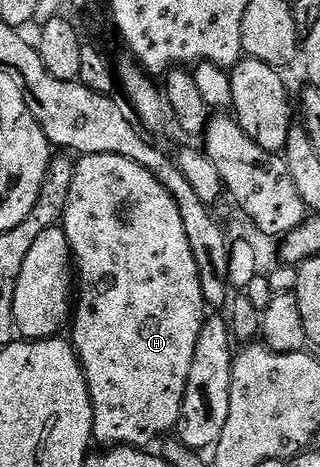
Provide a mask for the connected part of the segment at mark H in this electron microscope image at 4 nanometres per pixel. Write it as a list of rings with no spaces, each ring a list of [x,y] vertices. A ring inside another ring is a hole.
[[[85,154],[75,163],[75,167],[74,184],[70,184],[70,200],[64,209],[62,228],[68,237],[74,259],[74,270],[78,275],[78,297],[74,302],[74,317],[70,322],[70,331],[72,330],[70,341],[80,358],[90,392],[94,412],[92,436],[97,443],[101,442],[101,447],[104,448],[114,446],[148,448],[151,447],[151,442],[159,443],[165,436],[171,435],[176,425],[180,423],[182,400],[186,392],[186,384],[190,380],[190,368],[194,364],[198,338],[206,317],[206,303],[202,296],[198,264],[194,264],[194,252],[190,250],[190,240],[186,236],[186,227],[182,224],[182,212],[178,212],[178,204],[174,196],[170,196],[170,192],[166,192],[166,188],[158,180],[154,180],[154,176],[146,172],[146,168],[134,164],[134,160],[126,160],[122,156],[113,154]]]

